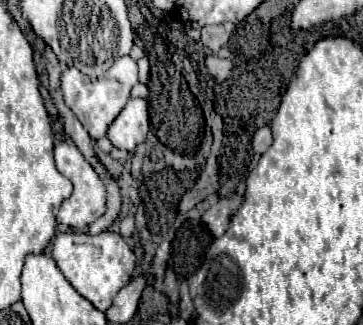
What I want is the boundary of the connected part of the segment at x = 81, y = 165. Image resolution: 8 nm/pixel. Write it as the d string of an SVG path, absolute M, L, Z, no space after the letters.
M70 140L56 142L54 158L56 158L58 172L64 174L74 184L74 192L72 192L72 196L68 200L62 202L56 220L60 224L64 224L64 226L70 226L70 228L76 228L76 230L84 230L84 228L88 228L94 220L98 220L104 214L104 210L106 210L106 186L104 186L102 178L96 174L96 170L90 166L90 162L76 148L76 144L72 144Z

